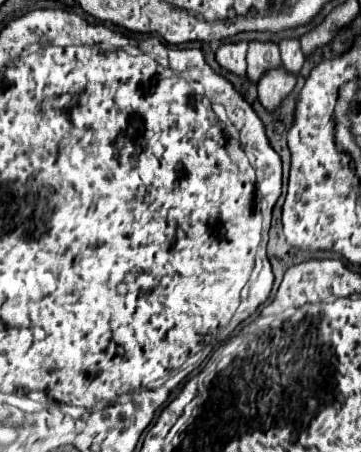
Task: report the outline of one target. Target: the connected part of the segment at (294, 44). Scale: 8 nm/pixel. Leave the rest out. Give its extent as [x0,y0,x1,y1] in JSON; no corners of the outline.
[279,39,305,75]

